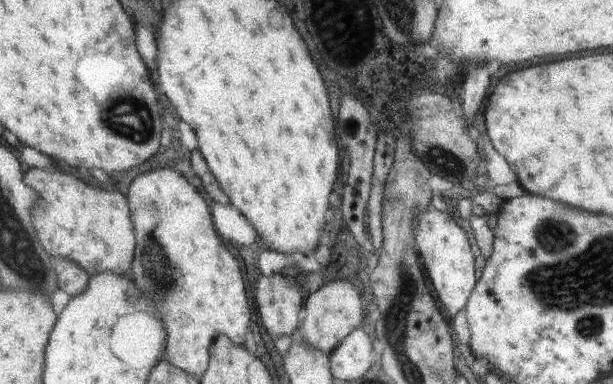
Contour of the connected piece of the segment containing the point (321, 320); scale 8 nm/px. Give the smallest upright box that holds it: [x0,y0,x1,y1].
[298,279,364,354]

